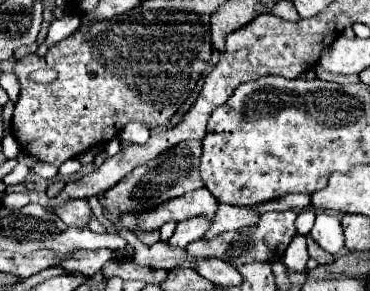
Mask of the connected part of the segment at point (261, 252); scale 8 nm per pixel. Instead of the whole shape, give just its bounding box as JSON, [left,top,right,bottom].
[185,210,297,266]

